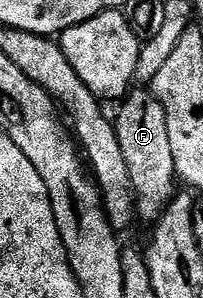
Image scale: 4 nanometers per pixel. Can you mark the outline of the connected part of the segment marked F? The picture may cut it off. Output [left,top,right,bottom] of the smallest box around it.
[113,88,176,223]

